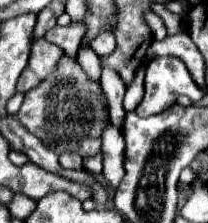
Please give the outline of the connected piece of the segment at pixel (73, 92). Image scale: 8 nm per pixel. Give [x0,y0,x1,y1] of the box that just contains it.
[17,57,107,157]

